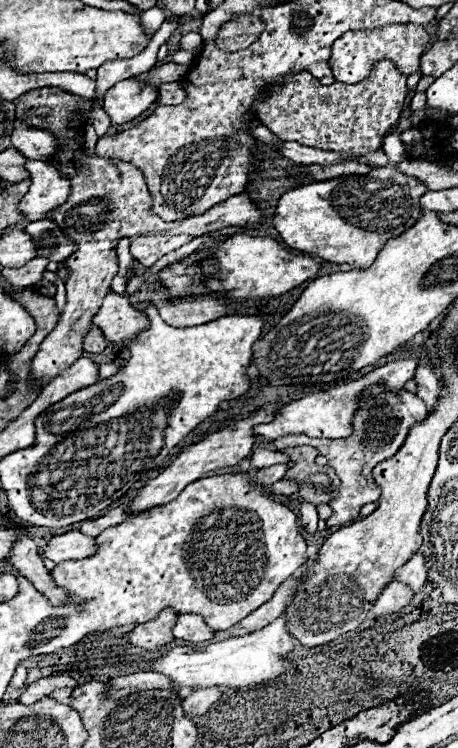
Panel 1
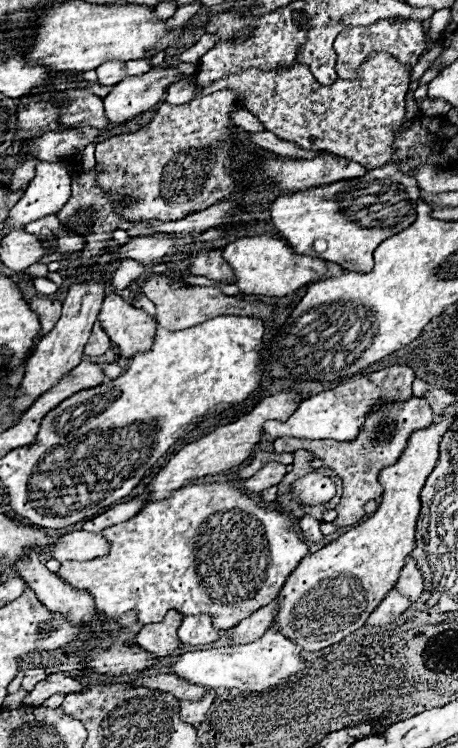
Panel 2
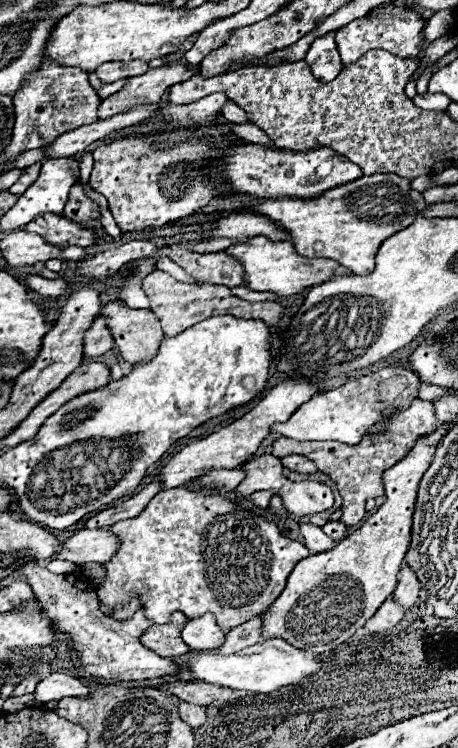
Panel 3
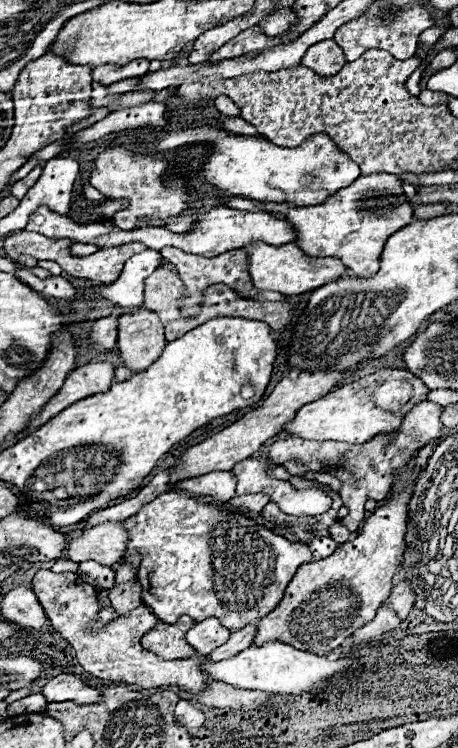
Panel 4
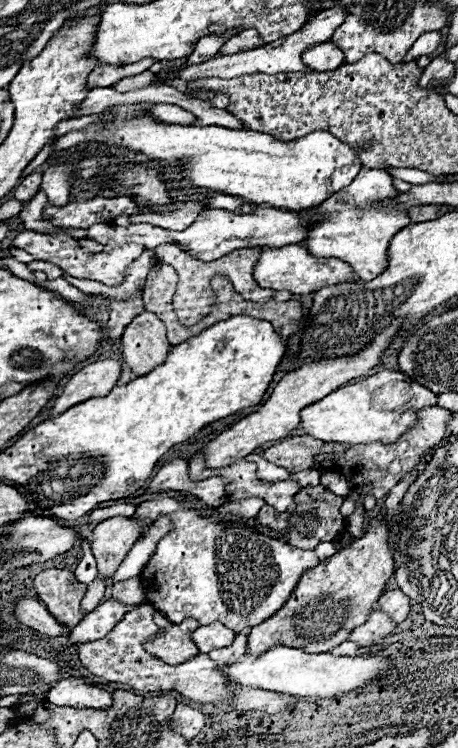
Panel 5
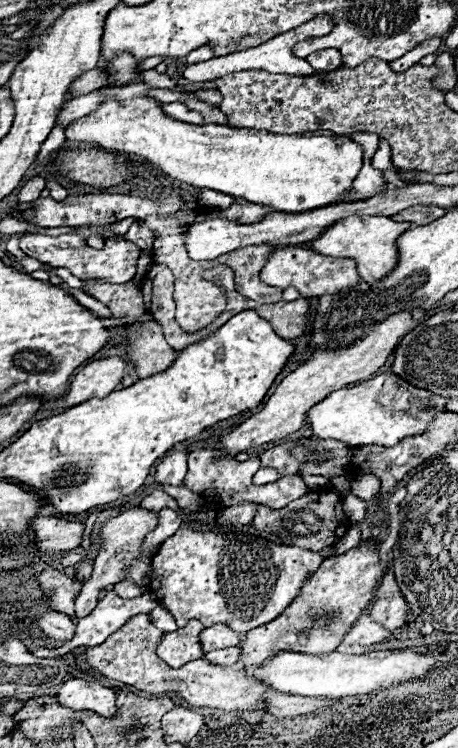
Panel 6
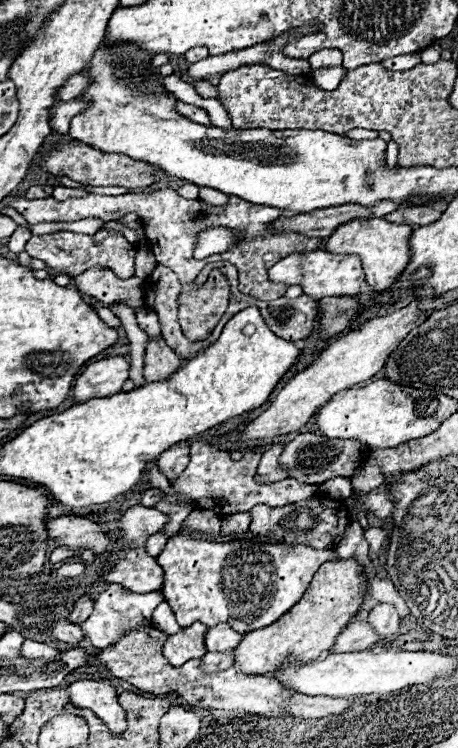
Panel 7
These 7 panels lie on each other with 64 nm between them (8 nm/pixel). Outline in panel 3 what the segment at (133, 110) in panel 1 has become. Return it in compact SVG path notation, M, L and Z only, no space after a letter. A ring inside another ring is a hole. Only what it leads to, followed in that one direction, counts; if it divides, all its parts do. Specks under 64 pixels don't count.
M172 64L172 66L160 66L160 68L152 68L142 76L134 76L130 80L126 80L124 88L118 90L116 94L108 96L102 100L98 116L102 120L122 114L122 112L130 112L138 106L146 106L146 104L158 104L162 94L184 80L190 80L196 72L186 70L186 66L182 64Z

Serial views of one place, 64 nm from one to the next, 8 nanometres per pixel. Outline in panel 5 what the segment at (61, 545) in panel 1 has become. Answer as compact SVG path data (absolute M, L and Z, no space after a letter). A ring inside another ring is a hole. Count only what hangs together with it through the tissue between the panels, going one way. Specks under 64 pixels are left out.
M116 516L116 518L100 522L92 530L88 542L90 542L90 550L98 562L100 574L112 576L116 572L118 564L126 558L126 554L138 540L138 536L140 536L138 528L140 528L140 524L136 520Z

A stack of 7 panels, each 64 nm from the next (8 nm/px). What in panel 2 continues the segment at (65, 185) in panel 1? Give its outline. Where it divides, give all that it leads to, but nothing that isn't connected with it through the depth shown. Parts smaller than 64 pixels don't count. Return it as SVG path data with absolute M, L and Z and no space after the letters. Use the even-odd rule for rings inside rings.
M38 162L36 176L18 204L10 210L6 226L22 228L30 220L38 220L50 212L56 214L70 198L70 182L72 176L62 162Z

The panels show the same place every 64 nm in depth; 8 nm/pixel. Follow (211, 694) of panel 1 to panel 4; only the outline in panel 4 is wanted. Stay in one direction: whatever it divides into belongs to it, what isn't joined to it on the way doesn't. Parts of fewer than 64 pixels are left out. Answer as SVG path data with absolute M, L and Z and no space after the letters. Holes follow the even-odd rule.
M180 700L176 706L176 720L186 728L200 728L204 724L204 712L188 700Z

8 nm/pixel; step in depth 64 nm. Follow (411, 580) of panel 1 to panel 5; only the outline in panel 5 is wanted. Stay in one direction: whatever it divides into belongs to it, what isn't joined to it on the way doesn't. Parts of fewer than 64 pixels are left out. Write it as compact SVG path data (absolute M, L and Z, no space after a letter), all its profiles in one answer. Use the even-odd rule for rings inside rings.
M388 590L376 604L378 610L386 612L396 624L404 622L408 618L408 612L410 612L410 598L400 590Z

